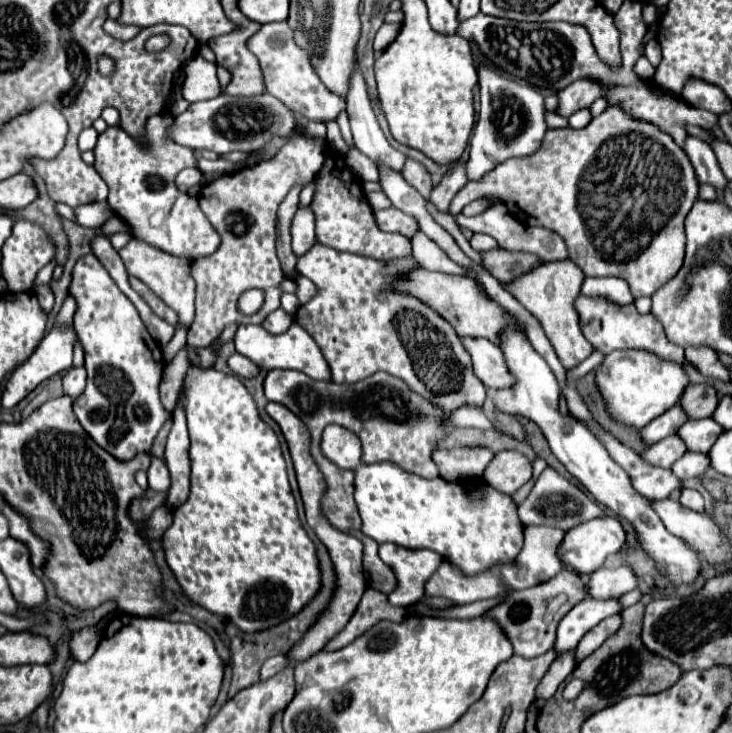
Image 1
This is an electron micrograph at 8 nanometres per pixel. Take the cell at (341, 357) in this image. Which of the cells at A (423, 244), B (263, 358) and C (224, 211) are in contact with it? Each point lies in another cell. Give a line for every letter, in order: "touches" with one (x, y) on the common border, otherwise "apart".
A: touches (415, 260)
B: touches (310, 337)
C: touches (269, 315)

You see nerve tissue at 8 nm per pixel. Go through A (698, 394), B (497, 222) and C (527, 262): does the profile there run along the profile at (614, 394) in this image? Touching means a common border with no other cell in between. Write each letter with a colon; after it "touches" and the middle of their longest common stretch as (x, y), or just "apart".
A: touches (682, 393)
B: apart
C: apart

